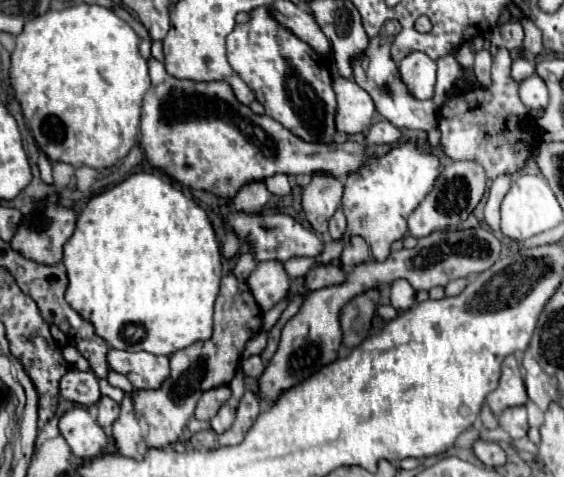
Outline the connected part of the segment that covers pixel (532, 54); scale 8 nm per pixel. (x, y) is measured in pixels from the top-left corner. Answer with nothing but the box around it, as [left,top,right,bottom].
[522,17,542,63]

